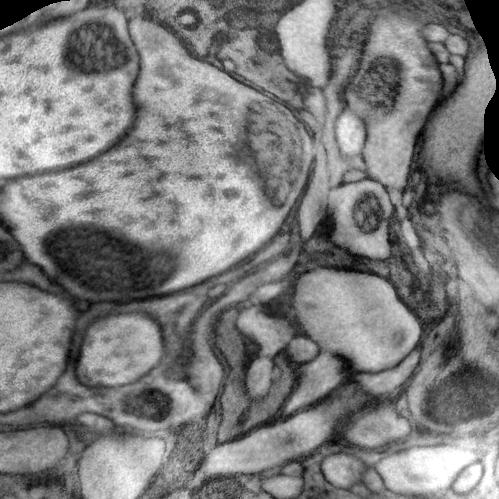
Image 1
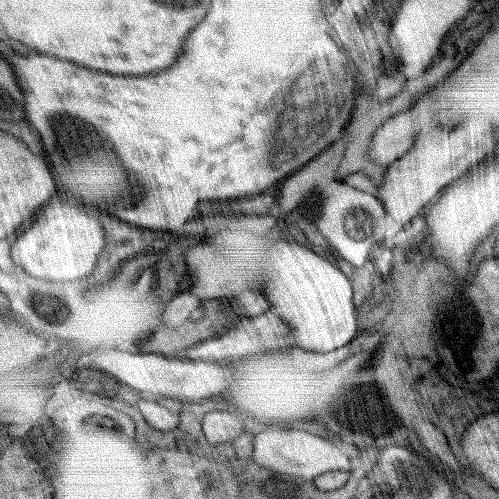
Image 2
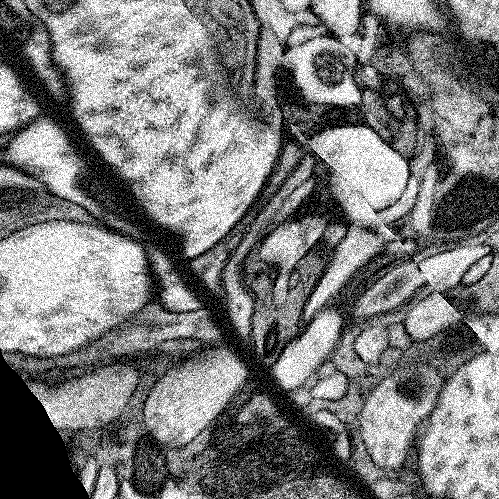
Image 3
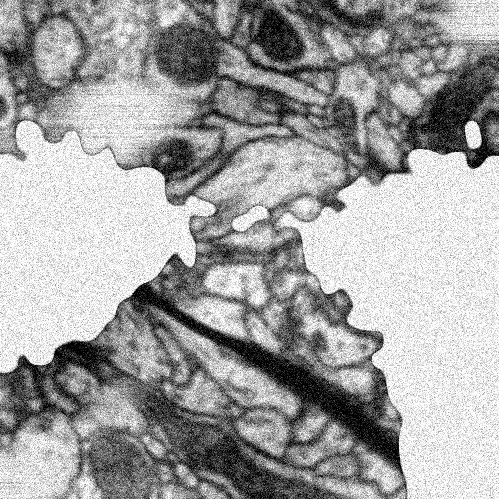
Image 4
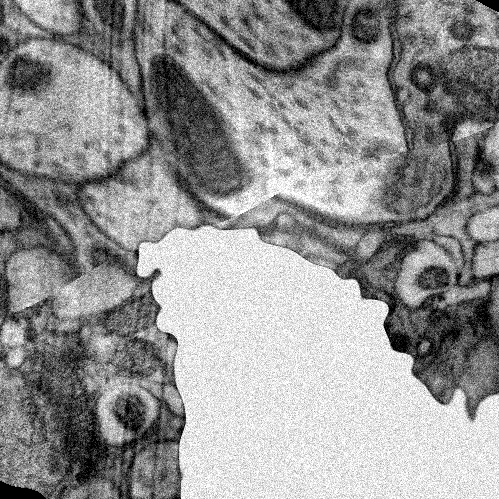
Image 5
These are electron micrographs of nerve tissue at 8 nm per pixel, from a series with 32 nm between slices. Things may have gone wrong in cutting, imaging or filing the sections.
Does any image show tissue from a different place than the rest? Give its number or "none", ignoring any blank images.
4

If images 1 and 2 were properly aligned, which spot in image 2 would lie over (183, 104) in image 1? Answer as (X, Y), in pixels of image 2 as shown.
(225, 67)

